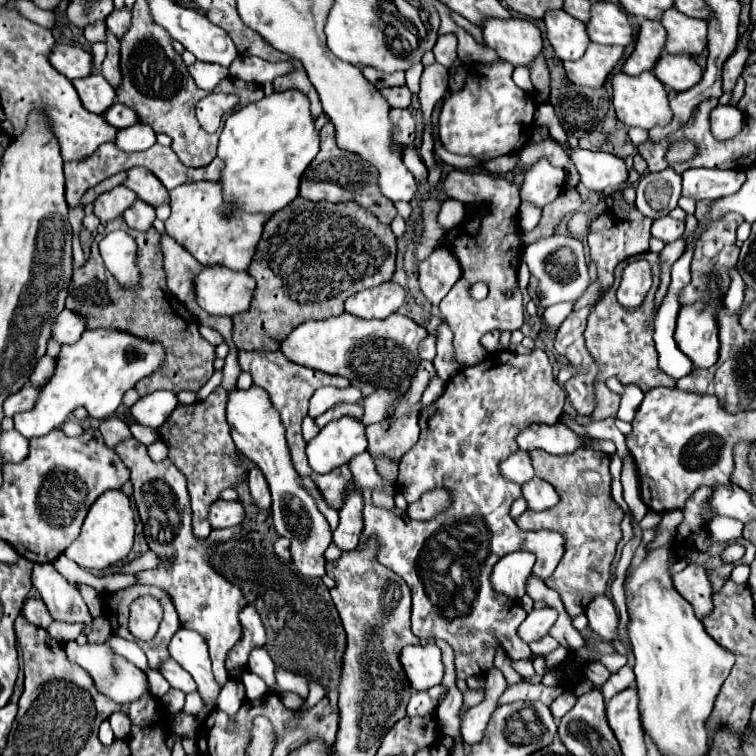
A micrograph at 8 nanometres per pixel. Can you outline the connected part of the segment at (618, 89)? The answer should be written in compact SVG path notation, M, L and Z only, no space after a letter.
M647 70L639 76L627 76L625 72L619 72L611 78L613 84L613 106L617 112L617 118L627 126L639 126L645 130L651 130L655 124L665 124L671 120L671 108L667 100L665 86L657 80L657 76Z

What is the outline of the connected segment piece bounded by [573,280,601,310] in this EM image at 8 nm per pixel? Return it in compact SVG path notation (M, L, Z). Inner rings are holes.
M595 280L595 282L587 288L587 292L577 300L577 304L575 304L573 310L581 310L583 306L591 306L591 304L595 304L595 300L599 298L599 292L601 292L601 282Z

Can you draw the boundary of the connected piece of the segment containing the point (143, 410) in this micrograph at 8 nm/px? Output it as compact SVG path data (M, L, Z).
M153 392L151 396L143 396L133 408L131 414L139 424L161 428L171 416L171 412L177 408L179 400L173 392Z

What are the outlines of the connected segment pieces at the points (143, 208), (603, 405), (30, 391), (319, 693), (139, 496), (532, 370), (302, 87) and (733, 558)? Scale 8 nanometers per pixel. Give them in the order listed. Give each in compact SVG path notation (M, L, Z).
M137 198L135 204L131 204L131 208L127 208L123 218L135 230L149 230L155 220L155 208Z
M643 252L643 254L637 254L633 258L627 258L625 262L621 262L617 268L615 268L615 282L613 286L603 294L603 298L591 308L591 314L587 318L587 330L585 330L585 342L587 342L587 350L591 352L591 356L597 360L599 364L599 378L595 382L595 392L597 392L597 410L593 412L593 420L605 420L605 418L615 418L617 416L617 410L619 410L619 402L621 402L621 396L611 392L607 386L605 386L605 380L615 376L623 386L629 386L629 384L635 384L639 386L645 394L651 390L651 388L657 388L657 386L667 386L667 388L673 388L675 386L675 380L671 376L667 376L661 368L659 368L659 362L657 362L657 350L655 350L655 344L651 340L653 336L653 320L655 320L655 314L657 310L625 310L619 306L617 298L615 298L615 292L617 292L617 286L619 286L619 278L621 278L621 272L623 268L633 262L633 260L647 260L653 264L653 272L659 270L659 254L655 252Z
M27 384L25 388L21 388L17 394L11 394L5 402L3 402L3 412L5 416L15 416L19 412L27 412L35 406L35 400L39 398L41 386L33 386Z
M309 684L309 696L307 696L307 700L305 700L305 706L311 708L311 706L315 706L319 700L323 700L323 698L325 698L325 690L323 690L319 684Z
M133 436L119 442L115 446L115 452L131 472L133 502L139 510L149 548L155 550L159 556L175 558L173 562L161 564L155 570L137 572L137 584L157 586L171 596L181 626L199 632L207 640L215 680L219 686L225 686L225 656L241 640L243 632L237 614L245 606L245 598L235 584L227 582L209 566L209 552L213 548L207 544L207 540L199 540L191 532L191 506L183 472L179 472L179 468L175 468L169 458L165 458L163 462L153 462L147 454L147 446L143 446Z
M535 348L531 354L521 356L509 350L489 354L481 364L463 368L455 374L447 386L443 396L433 402L431 406L421 410L419 426L421 438L419 442L407 452L399 462L399 490L407 502L419 500L425 492L443 488L453 494L453 506L439 512L433 520L411 520L407 518L405 510L399 508L379 508L371 500L371 492L363 490L363 532L359 540L359 550L371 540L377 542L377 560L397 572L413 592L413 634L417 638L441 638L445 640L455 652L455 670L457 678L465 680L467 676L485 676L487 670L493 666L493 652L495 646L503 646L511 660L521 660L531 654L529 646L517 636L517 628L527 613L524 609L516 609L515 600L497 598L491 588L489 574L493 564L509 552L527 550L537 556L533 566L533 574L543 578L551 576L563 558L565 540L559 532L525 532L521 530L509 516L511 504L521 496L521 486L503 480L499 472L499 462L517 450L515 436L531 422L545 422L555 424L563 412L565 390L557 384L551 372L549 358L543 350Z
M297 64L293 74L275 78L273 80L273 88L275 88L275 92L285 92L285 90L299 90L299 92L303 92L309 98L309 102L311 102L313 118L319 118L323 114L323 108L319 104L319 96L317 96L313 84L311 84L307 74L305 74L303 64Z
M731 544L731 546L727 546L725 552L723 552L723 560L725 560L725 562L737 562L737 560L741 560L743 554L745 554L745 548L743 548L743 546Z

